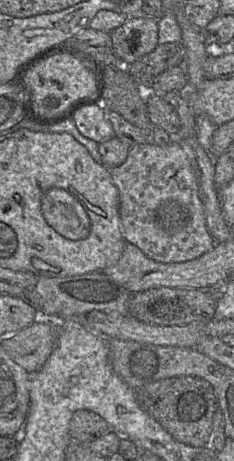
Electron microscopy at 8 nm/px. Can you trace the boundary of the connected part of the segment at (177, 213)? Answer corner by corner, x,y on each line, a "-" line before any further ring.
173,140
166,146
153,143
131,146
125,162
109,170
119,194
120,230
126,243
136,246
148,258
159,263
190,261
215,246
216,242
206,227
197,179
179,141

